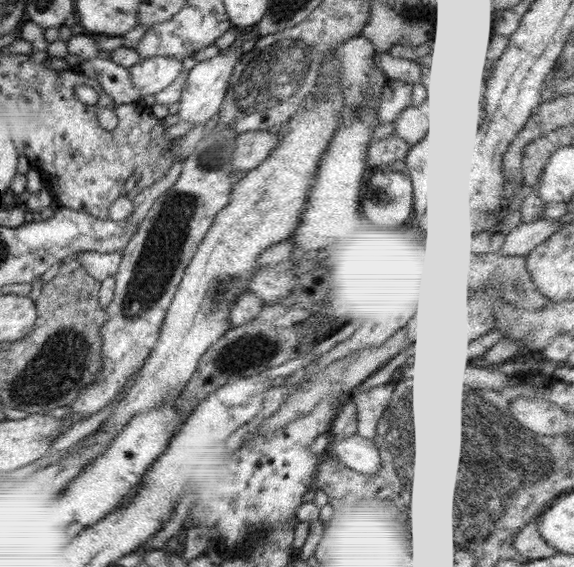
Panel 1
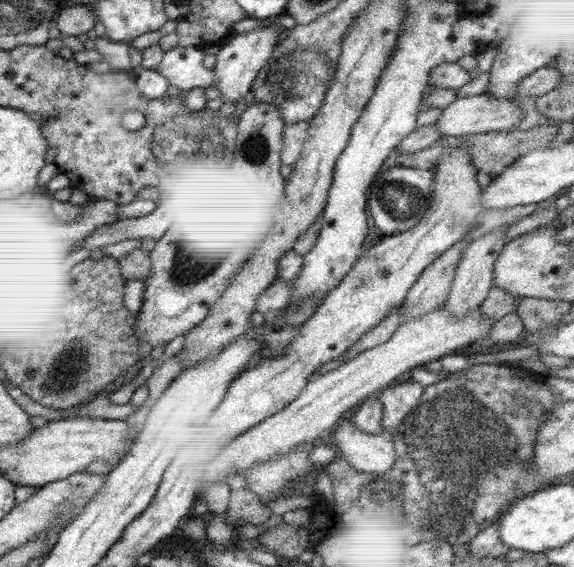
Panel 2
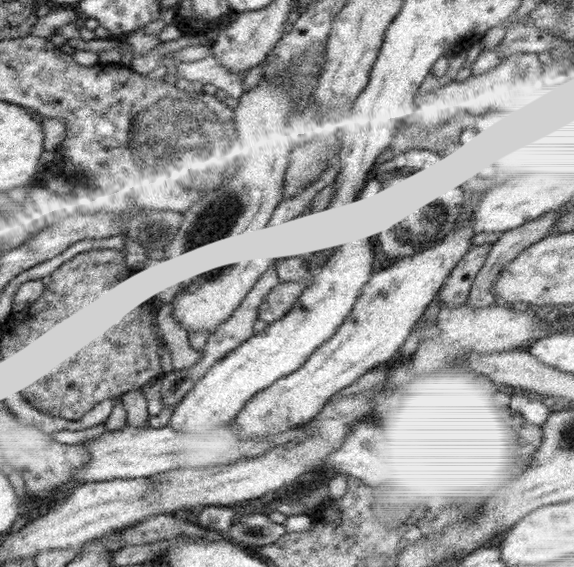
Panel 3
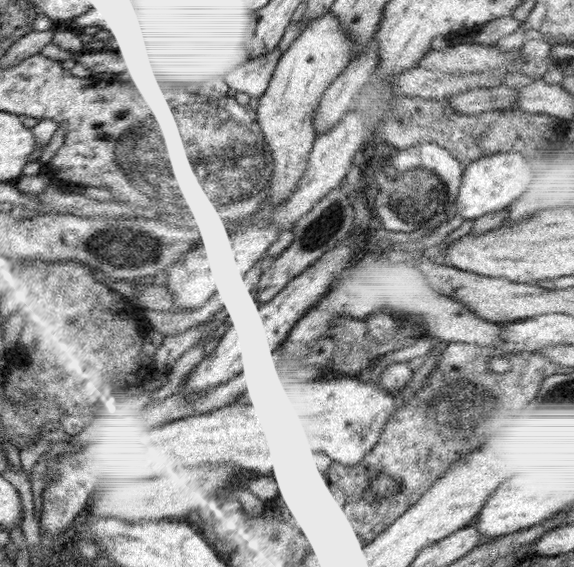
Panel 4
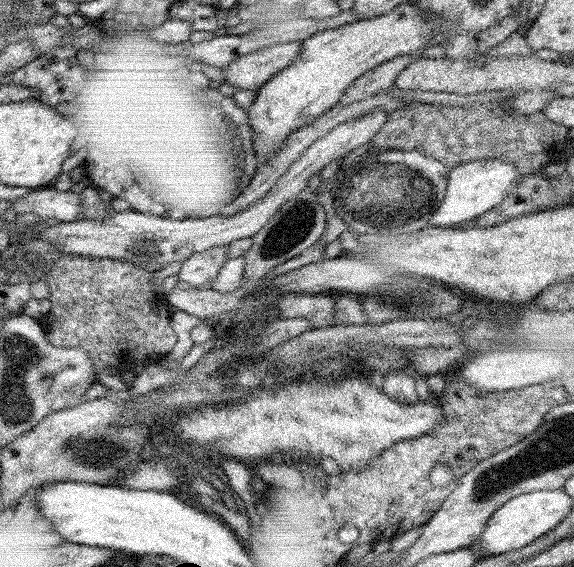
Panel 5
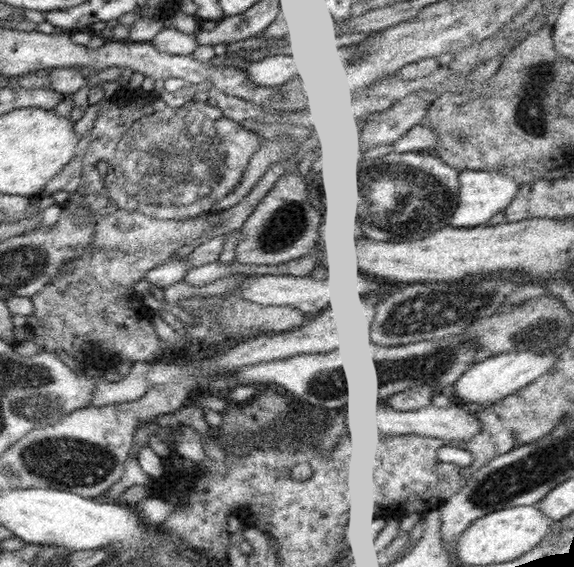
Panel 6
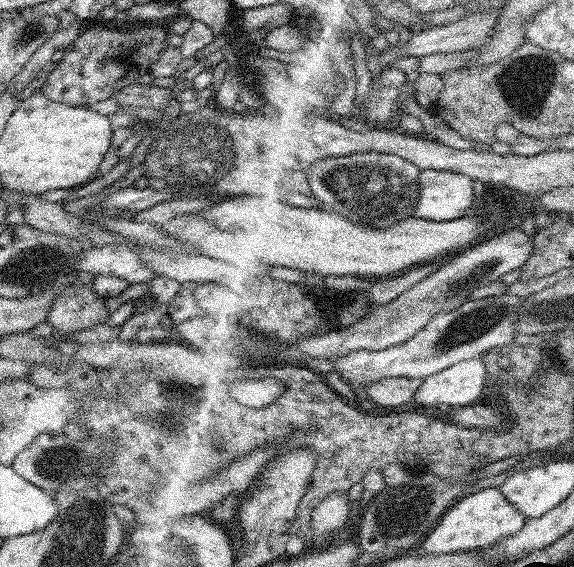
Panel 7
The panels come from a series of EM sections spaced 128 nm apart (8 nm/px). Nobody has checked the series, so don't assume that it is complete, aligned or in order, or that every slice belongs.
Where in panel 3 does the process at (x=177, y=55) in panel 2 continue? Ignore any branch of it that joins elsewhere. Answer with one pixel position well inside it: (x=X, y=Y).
(x=207, y=71)

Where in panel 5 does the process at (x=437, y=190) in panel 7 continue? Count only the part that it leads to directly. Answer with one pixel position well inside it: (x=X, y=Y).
(x=475, y=188)

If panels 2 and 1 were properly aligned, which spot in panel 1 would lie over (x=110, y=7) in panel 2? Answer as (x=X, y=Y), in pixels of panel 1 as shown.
(x=86, y=2)

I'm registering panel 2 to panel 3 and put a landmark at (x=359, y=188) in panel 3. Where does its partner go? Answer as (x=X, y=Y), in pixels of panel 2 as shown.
(x=359, y=202)

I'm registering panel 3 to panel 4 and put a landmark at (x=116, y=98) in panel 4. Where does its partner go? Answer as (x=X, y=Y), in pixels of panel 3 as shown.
(x=112, y=87)

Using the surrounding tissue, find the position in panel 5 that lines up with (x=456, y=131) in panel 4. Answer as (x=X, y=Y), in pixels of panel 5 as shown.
(x=456, y=138)

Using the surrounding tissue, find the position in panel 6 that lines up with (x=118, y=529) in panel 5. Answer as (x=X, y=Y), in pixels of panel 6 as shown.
(x=95, y=539)

